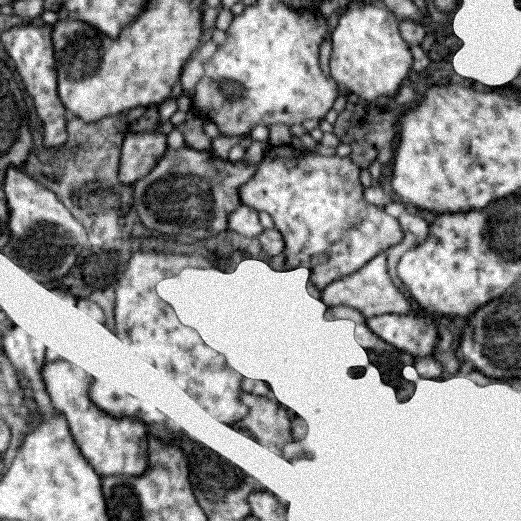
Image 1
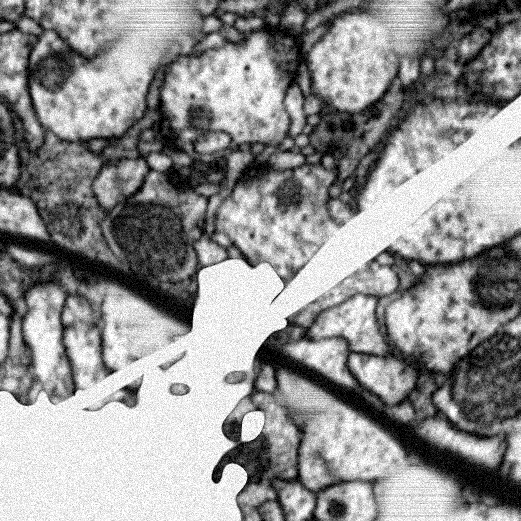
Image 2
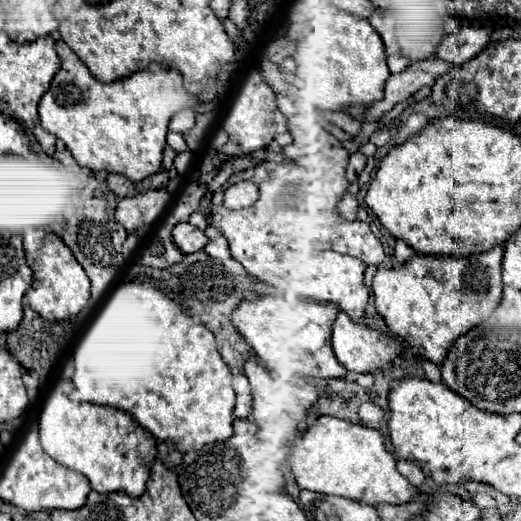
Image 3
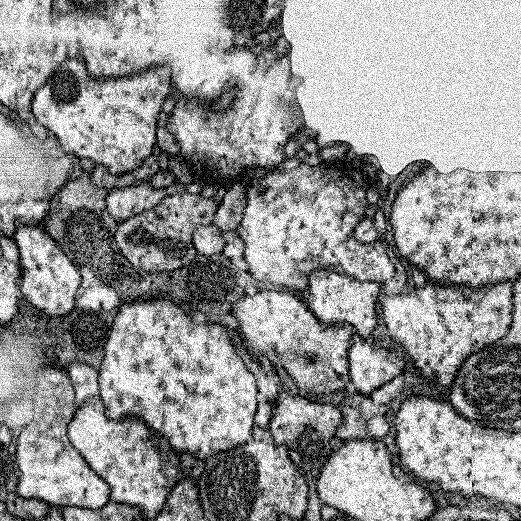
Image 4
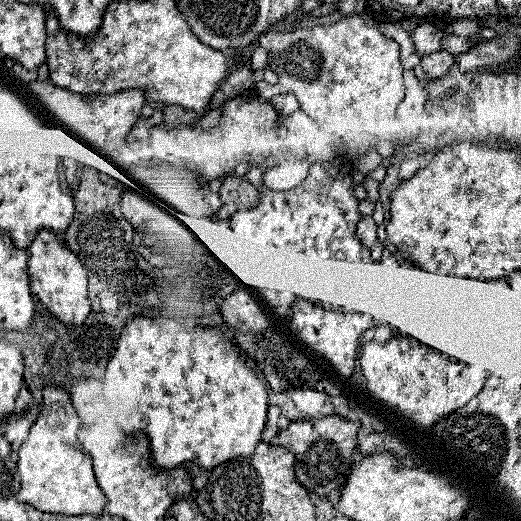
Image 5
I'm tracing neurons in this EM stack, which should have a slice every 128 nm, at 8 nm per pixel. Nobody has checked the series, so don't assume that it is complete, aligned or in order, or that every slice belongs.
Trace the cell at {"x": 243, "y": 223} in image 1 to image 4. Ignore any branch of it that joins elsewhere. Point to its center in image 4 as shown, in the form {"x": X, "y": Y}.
{"x": 209, "y": 241}

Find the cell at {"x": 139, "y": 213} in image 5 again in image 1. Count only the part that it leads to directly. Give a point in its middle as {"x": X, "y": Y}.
{"x": 142, "y": 152}

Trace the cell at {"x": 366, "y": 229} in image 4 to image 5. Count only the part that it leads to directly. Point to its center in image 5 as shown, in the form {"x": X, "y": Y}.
{"x": 366, "y": 231}

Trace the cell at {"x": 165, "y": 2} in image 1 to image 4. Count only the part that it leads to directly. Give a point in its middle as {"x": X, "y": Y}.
{"x": 114, "y": 121}

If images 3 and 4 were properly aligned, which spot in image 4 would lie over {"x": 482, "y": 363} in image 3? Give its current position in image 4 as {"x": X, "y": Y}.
{"x": 491, "y": 375}

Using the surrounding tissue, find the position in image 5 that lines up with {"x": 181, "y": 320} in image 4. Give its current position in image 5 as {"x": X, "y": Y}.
{"x": 188, "y": 322}

